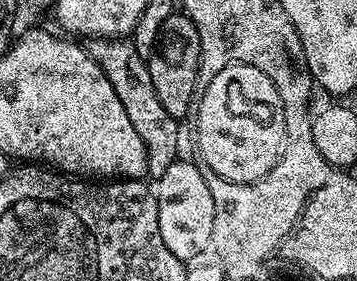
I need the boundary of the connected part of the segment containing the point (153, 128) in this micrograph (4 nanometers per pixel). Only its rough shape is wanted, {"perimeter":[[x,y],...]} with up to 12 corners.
{"perimeter":[[131,40],[86,48],[146,147],[148,177],[178,160],[182,125],[166,115]]}

